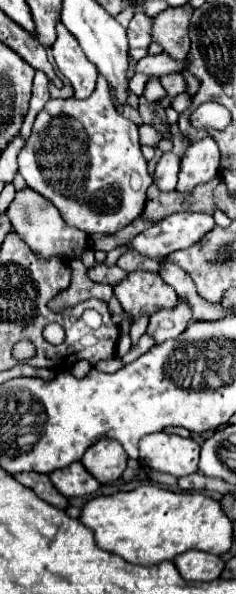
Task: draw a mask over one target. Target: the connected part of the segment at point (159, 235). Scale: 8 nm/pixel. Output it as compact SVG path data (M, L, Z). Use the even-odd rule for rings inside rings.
M200 212L170 214L168 218L162 218L144 232L136 234L122 248L136 250L146 258L160 260L176 250L196 244L208 230L212 230L212 226L214 218L210 214L200 214Z

